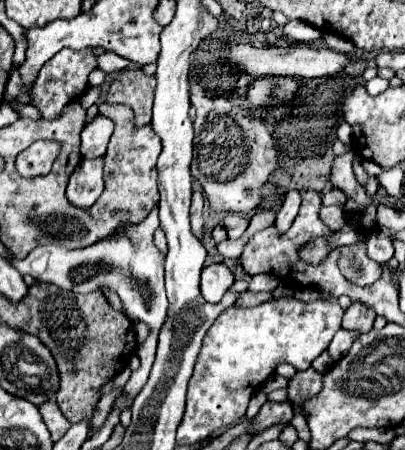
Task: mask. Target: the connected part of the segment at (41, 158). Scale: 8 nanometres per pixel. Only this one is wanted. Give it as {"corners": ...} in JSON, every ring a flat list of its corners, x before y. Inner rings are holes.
{"corners":[[40,139,36,143,32,143,28,149,24,149,18,157,16,157,16,169,20,175,24,177,36,177,36,175,44,175,50,171,54,159,60,153,60,141,46,141]]}

